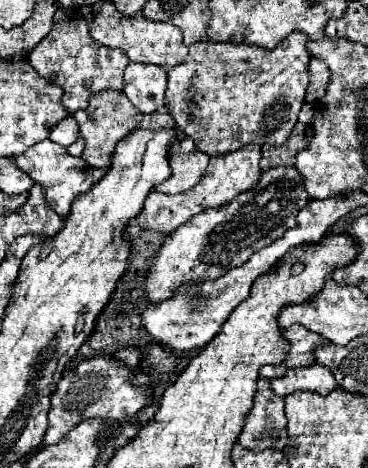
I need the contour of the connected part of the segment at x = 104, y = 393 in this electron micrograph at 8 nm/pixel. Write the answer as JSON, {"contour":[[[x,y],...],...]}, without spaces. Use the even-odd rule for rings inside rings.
{"contour":[[[112,355],[94,357],[88,361],[82,361],[72,371],[64,371],[56,391],[52,393],[52,407],[48,413],[48,431],[44,435],[44,443],[58,443],[70,429],[74,429],[78,423],[86,419],[100,417],[104,421],[106,419],[122,421],[122,419],[134,417],[144,405],[150,405],[154,391],[146,383],[146,375],[136,373],[136,377],[140,379],[140,385],[130,385],[132,373],[134,369],[114,361]]]}

